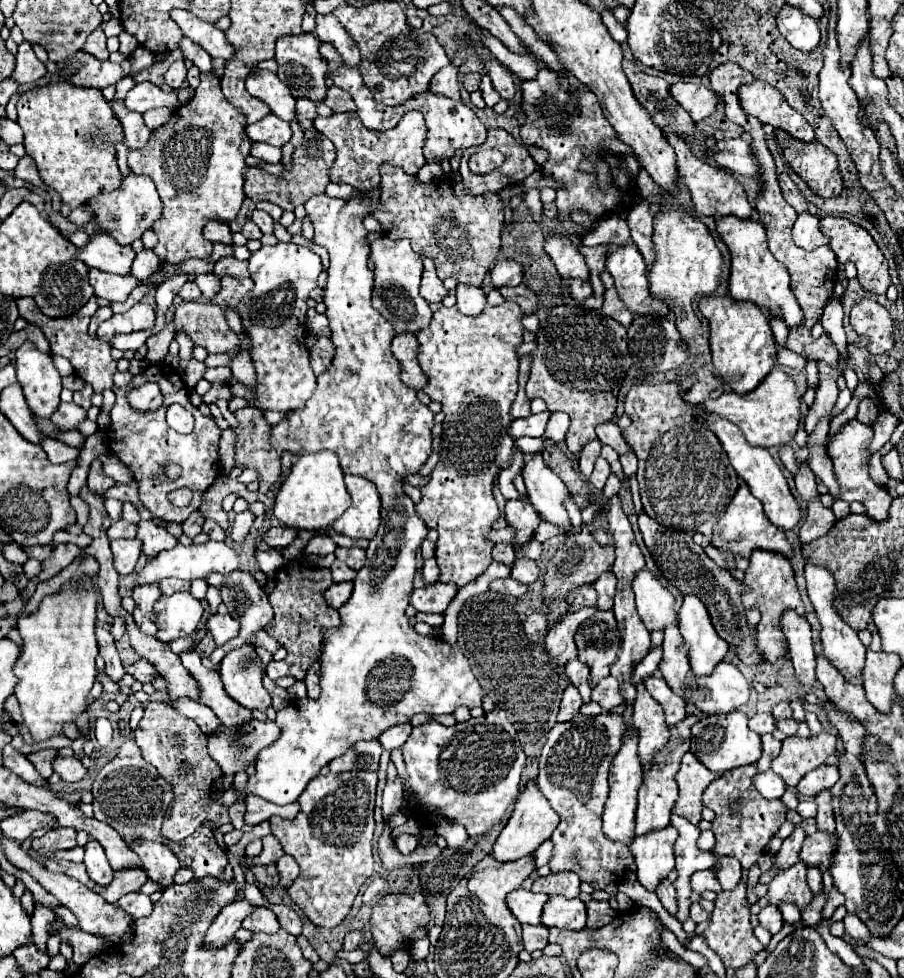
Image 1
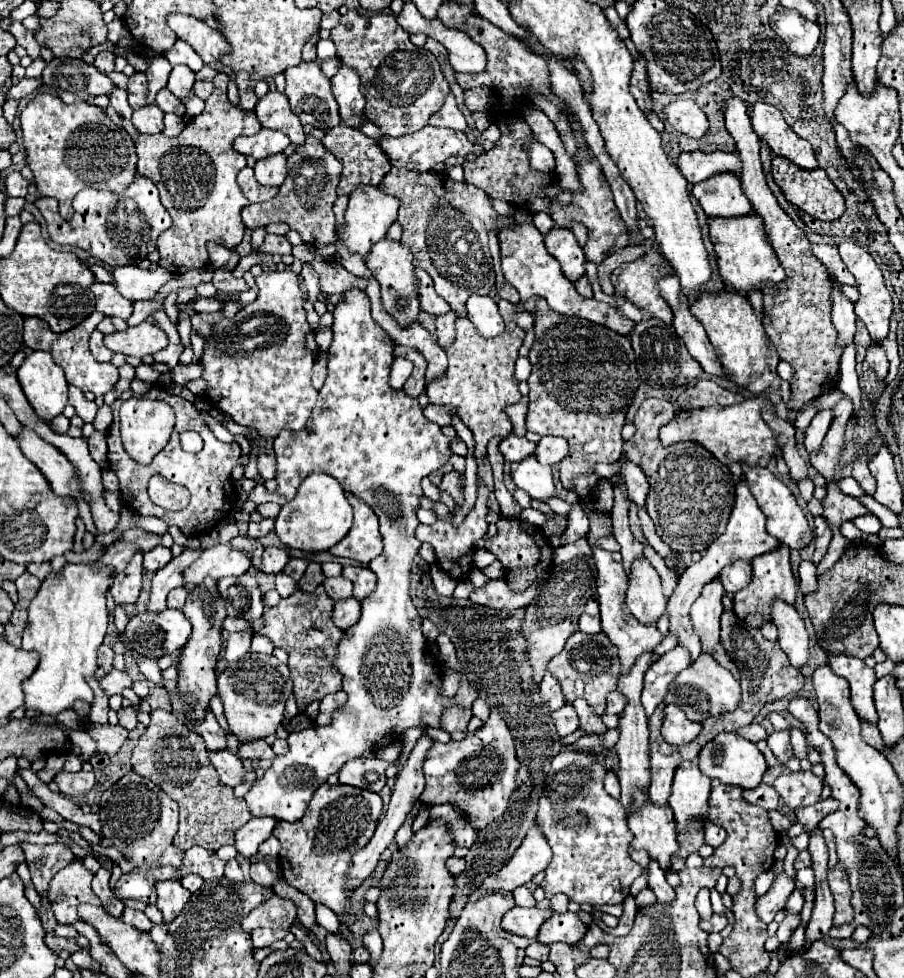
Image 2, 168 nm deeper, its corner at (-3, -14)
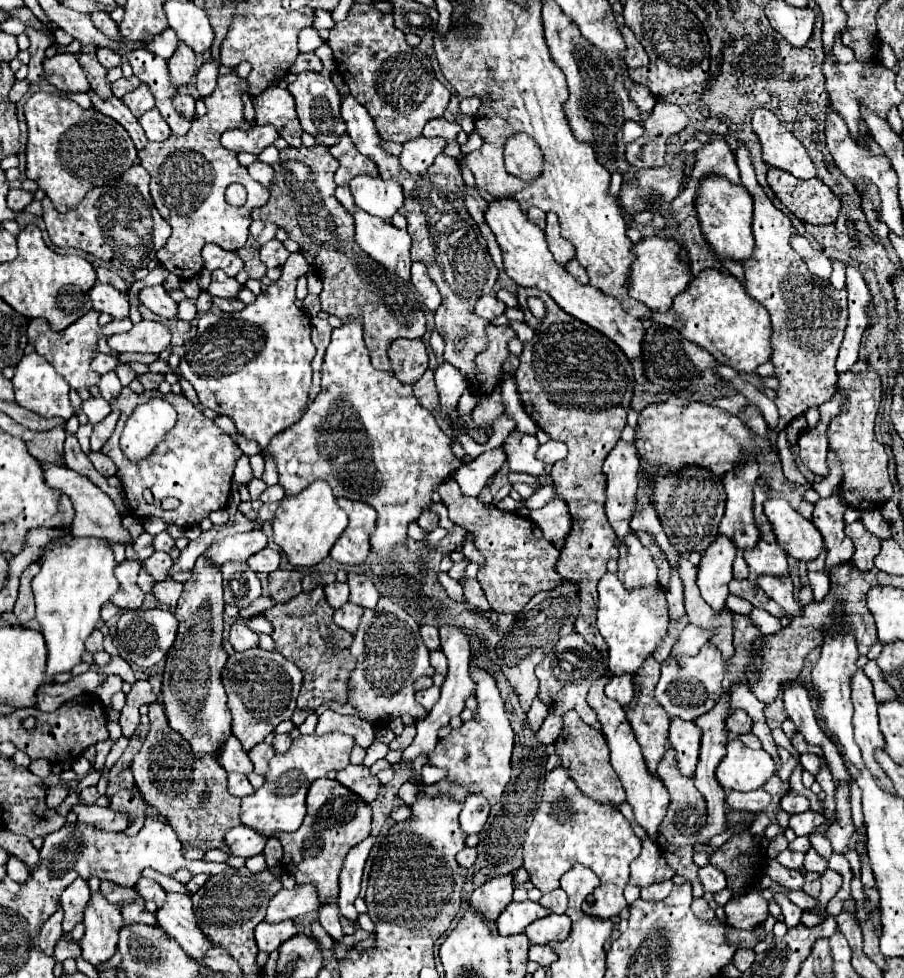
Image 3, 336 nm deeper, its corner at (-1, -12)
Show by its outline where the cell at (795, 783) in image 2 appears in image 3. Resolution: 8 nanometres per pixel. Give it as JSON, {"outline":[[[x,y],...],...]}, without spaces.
{"outline":[[[785,794],[781,798],[781,808],[787,812],[787,814],[799,814],[799,812],[807,812],[809,810],[809,798],[801,796],[801,794]]]}

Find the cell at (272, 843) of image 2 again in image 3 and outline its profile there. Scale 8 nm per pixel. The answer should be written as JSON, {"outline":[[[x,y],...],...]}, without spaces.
{"outline":[[[269,838],[269,840],[267,840],[267,846],[265,846],[265,850],[263,850],[263,856],[265,856],[269,868],[271,868],[271,866],[279,866],[279,860],[281,860],[281,856],[283,856],[283,846],[281,846],[281,842],[279,842],[277,838]]]}

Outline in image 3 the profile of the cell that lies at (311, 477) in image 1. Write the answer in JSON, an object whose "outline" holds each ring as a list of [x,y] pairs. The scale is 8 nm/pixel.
{"outline":[[[315,480],[297,496],[281,500],[273,520],[273,540],[293,566],[315,566],[329,554],[347,524],[347,514],[337,506],[331,486],[325,480]]]}

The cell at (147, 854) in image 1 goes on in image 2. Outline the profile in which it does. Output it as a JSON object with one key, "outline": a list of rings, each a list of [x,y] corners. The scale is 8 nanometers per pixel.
{"outline":[[[165,880],[165,882],[157,884],[157,896],[159,898],[157,898],[155,906],[161,910],[163,922],[169,924],[179,916],[183,906],[189,902],[191,892],[185,890],[179,880]]]}

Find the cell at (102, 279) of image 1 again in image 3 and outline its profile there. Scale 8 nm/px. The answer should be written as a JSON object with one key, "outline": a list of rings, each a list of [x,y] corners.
{"outline":[[[97,282],[91,288],[89,296],[93,300],[93,310],[111,314],[113,318],[127,318],[129,316],[129,300],[127,300],[127,296],[123,296],[111,284]]]}

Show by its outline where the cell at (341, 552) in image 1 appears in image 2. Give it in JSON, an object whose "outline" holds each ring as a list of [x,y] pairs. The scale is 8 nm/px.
{"outline":[[[347,566],[343,568],[343,576],[353,582],[353,598],[363,602],[369,598],[375,590],[377,576],[369,568],[357,568],[357,566]]]}

